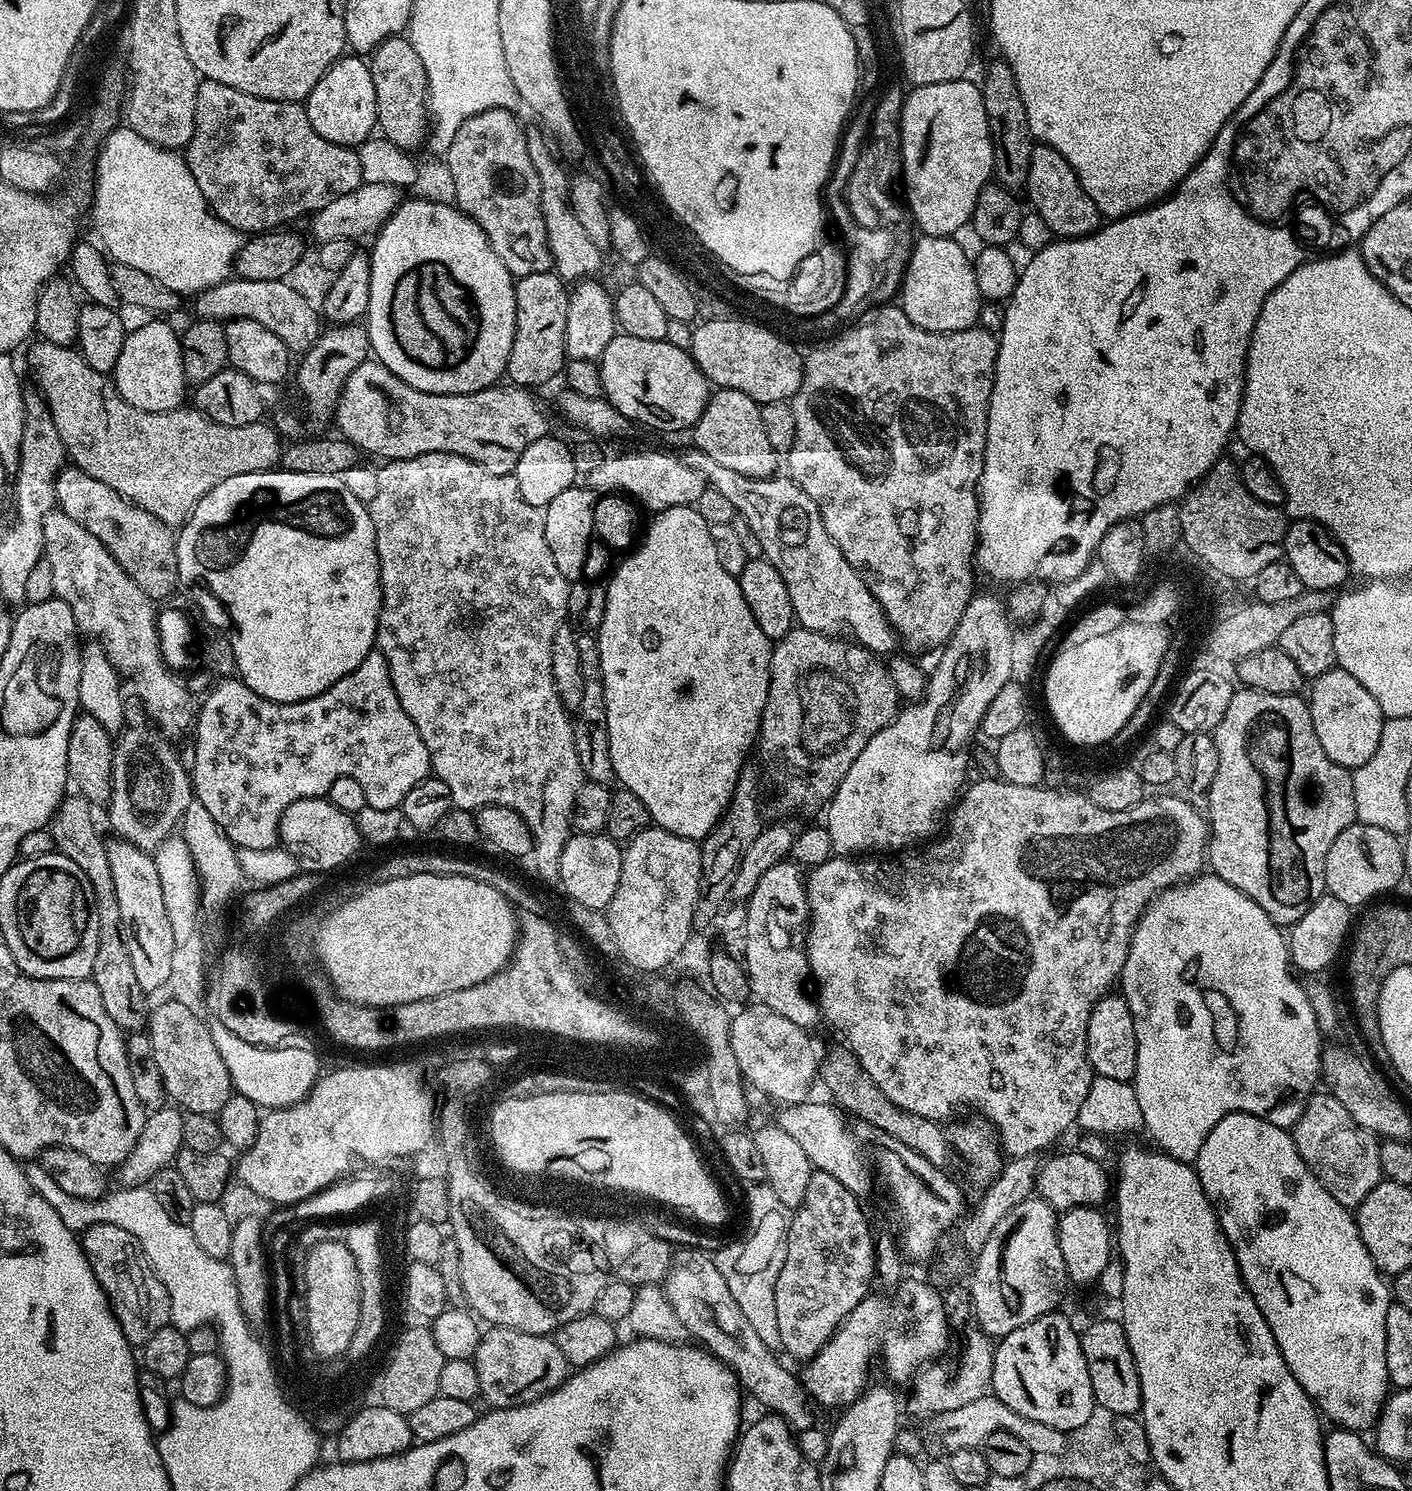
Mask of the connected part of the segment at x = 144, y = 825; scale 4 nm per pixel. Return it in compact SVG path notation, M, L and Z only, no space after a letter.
M131 726L125 727L115 741L112 753L114 754L114 770L112 771L112 798L106 805L108 820L117 837L128 840L134 846L145 850L155 850L166 837L177 831L178 825L184 819L184 812L194 798L192 778L189 769L180 761L180 756L167 744L159 731L139 732Z

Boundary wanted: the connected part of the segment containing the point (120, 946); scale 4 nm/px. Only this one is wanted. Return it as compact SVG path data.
M79 794L65 795L60 809L52 818L50 831L55 851L70 858L70 862L74 862L74 866L78 866L78 870L82 870L82 874L86 874L86 878L94 890L96 909L98 910L98 954L94 954L94 966L90 978L94 982L94 986L98 986L98 994L102 994L102 1006L106 1006L106 1014L110 1014L112 1021L122 1030L140 1030L145 1027L146 1017L150 1012L149 997L142 990L142 986L138 986L138 977L134 974L130 946L126 946L124 926L120 923L122 913L118 910L118 897L114 895L114 878L110 874L110 860L106 858L108 846L105 837L100 837L100 832L96 829L96 820L92 817L92 812L94 812L93 805L89 804L83 796Z

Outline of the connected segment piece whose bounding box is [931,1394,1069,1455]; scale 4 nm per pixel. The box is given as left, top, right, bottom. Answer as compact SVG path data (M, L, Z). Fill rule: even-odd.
M985 1394L974 1398L974 1402L966 1402L966 1406L958 1406L958 1410L946 1410L945 1412L933 1415L932 1436L944 1447L945 1453L954 1450L966 1450L967 1448L980 1448L990 1438L990 1434L1006 1432L1014 1434L1030 1446L1033 1455L1039 1453L1062 1455L1068 1449L1069 1437L1054 1426L1046 1426L1042 1422L1034 1422L1006 1406L997 1396Z

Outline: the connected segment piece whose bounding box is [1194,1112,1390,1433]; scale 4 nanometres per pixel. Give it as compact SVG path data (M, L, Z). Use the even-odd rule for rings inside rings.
M1245 1112L1226 1114L1226 1118L1222 1118L1218 1122L1218 1126L1214 1126L1214 1130L1210 1130L1210 1134L1206 1134L1206 1142L1202 1142L1202 1150L1198 1150L1194 1167L1202 1182L1202 1190L1208 1195L1212 1207L1216 1209L1220 1229L1224 1231L1224 1236L1234 1250L1244 1284L1250 1290L1258 1310L1262 1310L1262 1318L1266 1318L1266 1322L1274 1334L1274 1342L1278 1342L1278 1350L1282 1350L1282 1358L1286 1358L1286 1366L1290 1366L1290 1374L1294 1374L1294 1378L1298 1378L1302 1390L1306 1390L1306 1394L1312 1399L1313 1404L1327 1419L1329 1416L1333 1420L1331 1422L1333 1425L1358 1433L1363 1433L1364 1428L1371 1429L1380 1419L1384 1402L1390 1395L1388 1371L1386 1370L1386 1314L1390 1303L1390 1288L1385 1277L1374 1266L1366 1246L1362 1246L1355 1215L1349 1209L1344 1208L1320 1179L1309 1170L1306 1162L1302 1162L1302 1154L1298 1154L1298 1146L1294 1142L1291 1131L1274 1126L1254 1114Z

